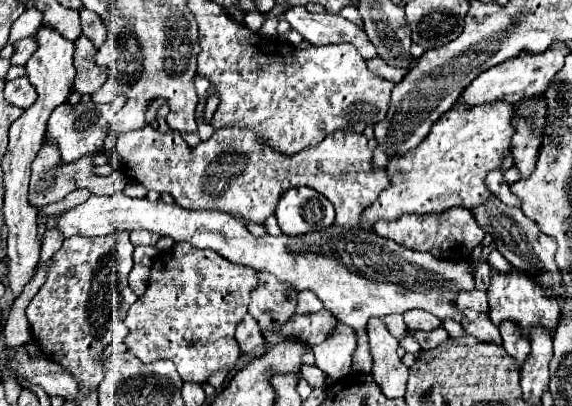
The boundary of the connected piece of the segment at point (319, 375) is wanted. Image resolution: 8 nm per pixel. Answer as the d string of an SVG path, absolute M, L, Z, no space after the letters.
M302 364L301 374L313 388L325 386L326 375L316 365Z

